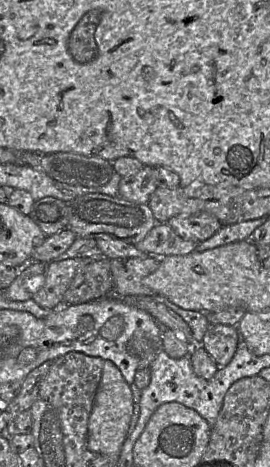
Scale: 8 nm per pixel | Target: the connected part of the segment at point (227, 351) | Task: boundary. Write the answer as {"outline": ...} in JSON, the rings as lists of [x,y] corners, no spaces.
{"outline":[[[209,326],[203,336],[201,345],[219,367],[229,364],[240,340],[236,326]]]}

